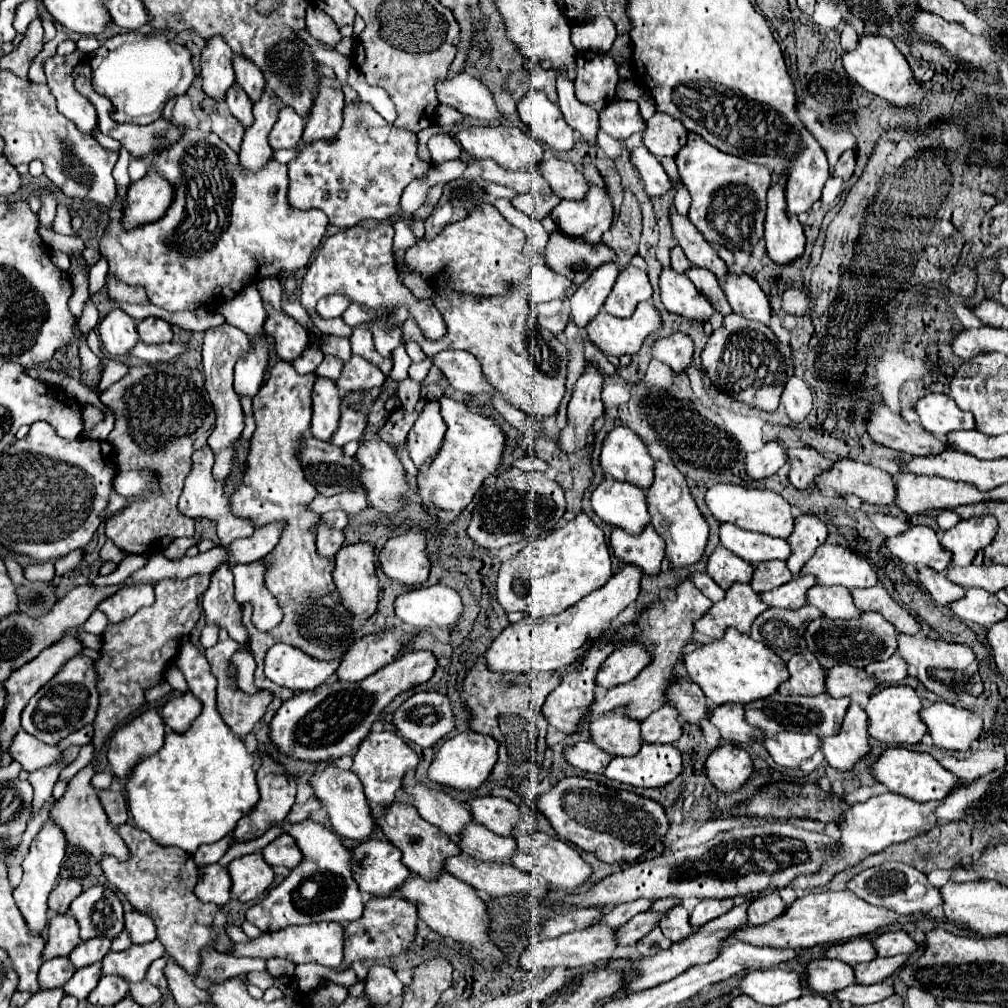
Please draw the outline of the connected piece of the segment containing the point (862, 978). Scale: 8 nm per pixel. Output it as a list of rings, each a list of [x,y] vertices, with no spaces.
[[[888,956],[888,958],[874,958],[870,962],[862,962],[854,966],[854,976],[858,984],[876,984],[892,976],[898,968],[904,966],[908,956]]]

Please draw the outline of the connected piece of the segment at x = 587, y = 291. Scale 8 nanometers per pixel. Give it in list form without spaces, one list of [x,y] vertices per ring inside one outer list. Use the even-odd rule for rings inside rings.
[[[606,262],[600,268],[596,268],[590,278],[578,286],[578,290],[570,296],[570,310],[572,310],[572,320],[578,328],[584,328],[590,318],[594,318],[606,296],[610,294],[616,276],[618,276],[618,264],[616,262]]]

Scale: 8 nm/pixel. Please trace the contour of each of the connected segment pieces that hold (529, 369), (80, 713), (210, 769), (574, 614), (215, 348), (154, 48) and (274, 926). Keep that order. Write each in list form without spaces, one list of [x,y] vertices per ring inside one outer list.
[[[440,286],[432,300],[448,326],[448,334],[436,342],[446,344],[446,349],[470,352],[480,362],[486,382],[502,394],[508,394],[508,400],[514,408],[536,418],[558,412],[566,390],[564,382],[568,372],[568,350],[554,338],[540,338],[538,344],[530,328],[524,332],[530,310],[528,294],[522,286],[510,288],[508,294],[500,298],[458,294]]]
[[[74,656],[70,658],[64,668],[36,692],[36,696],[24,706],[22,710],[22,728],[36,736],[38,740],[54,746],[66,738],[68,734],[80,730],[82,726],[90,724],[96,716],[98,708],[98,690],[96,690],[98,674],[94,668],[94,660],[88,656]]]
[[[188,642],[180,648],[176,664],[188,688],[194,688],[194,696],[202,700],[202,714],[184,734],[174,730],[166,732],[164,746],[156,754],[144,756],[130,772],[126,792],[136,828],[148,832],[162,846],[178,846],[194,854],[200,844],[212,844],[230,834],[236,822],[256,806],[260,794],[254,756],[246,752],[244,742],[234,738],[234,732],[230,732],[230,728],[222,724],[222,716],[218,716],[216,678],[204,654]]]
[[[624,564],[602,588],[596,592],[588,594],[582,598],[578,604],[574,604],[570,610],[558,614],[558,616],[548,616],[548,618],[522,618],[518,624],[510,624],[504,628],[490,648],[486,650],[484,658],[488,662],[488,668],[492,672],[502,672],[502,674],[528,674],[530,670],[538,672],[554,672],[554,670],[564,670],[570,666],[582,652],[588,648],[588,640],[592,642],[598,638],[628,604],[632,604],[640,592],[640,578],[642,570]]]
[[[224,322],[216,328],[208,328],[204,332],[204,346],[202,346],[202,364],[204,364],[204,374],[206,374],[206,390],[210,394],[210,400],[214,404],[214,412],[216,412],[216,424],[214,430],[210,434],[208,446],[214,452],[214,480],[224,480],[226,476],[230,476],[232,472],[232,454],[234,454],[234,440],[238,440],[240,432],[244,430],[244,412],[240,406],[238,396],[234,394],[232,382],[234,382],[234,364],[236,360],[240,360],[242,356],[246,356],[246,352],[250,352],[250,336],[246,332],[242,332],[240,328]]]
[[[124,32],[108,38],[92,52],[90,66],[92,88],[114,104],[116,110],[112,118],[120,123],[147,125],[158,120],[164,104],[170,98],[186,94],[194,80],[194,68],[186,46],[140,32]]]
[[[282,820],[282,822],[274,822],[272,826],[278,826],[282,828],[284,834],[294,836],[298,848],[302,850],[304,866],[294,868],[280,886],[272,888],[258,904],[248,908],[246,920],[256,924],[262,932],[274,932],[296,924],[314,924],[314,922],[348,924],[360,918],[364,910],[362,896],[350,872],[350,864],[348,864],[350,852],[338,840],[338,836],[330,832],[326,826],[312,820],[302,820],[298,824],[286,824],[286,820]]]

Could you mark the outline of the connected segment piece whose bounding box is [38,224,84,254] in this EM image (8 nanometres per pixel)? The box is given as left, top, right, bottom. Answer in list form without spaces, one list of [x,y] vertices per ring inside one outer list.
[[[38,224],[38,234],[42,236],[42,240],[52,248],[52,250],[60,250],[60,252],[66,252],[70,254],[72,250],[84,250],[84,244],[78,236],[62,236],[58,232],[54,232],[52,228],[46,228],[42,224]]]

